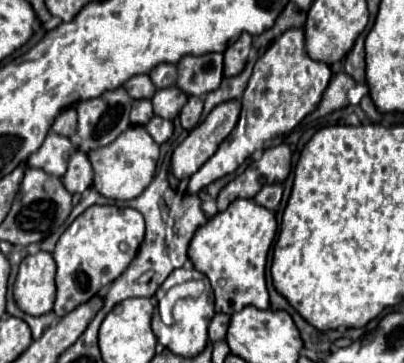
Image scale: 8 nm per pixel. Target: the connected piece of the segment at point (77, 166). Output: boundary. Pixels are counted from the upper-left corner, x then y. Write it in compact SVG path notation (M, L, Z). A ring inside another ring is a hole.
M74 152L74 156L68 162L68 172L64 174L62 182L70 194L76 194L92 186L92 176L94 172L92 172L90 158L84 152Z

